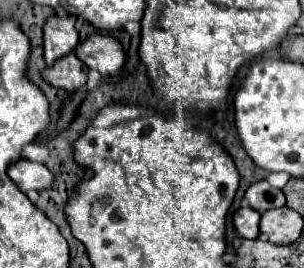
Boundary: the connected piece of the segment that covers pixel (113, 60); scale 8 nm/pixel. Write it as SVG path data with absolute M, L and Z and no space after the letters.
M93 34L79 48L79 60L83 60L91 70L97 70L101 76L115 76L125 66L123 46L111 38Z

